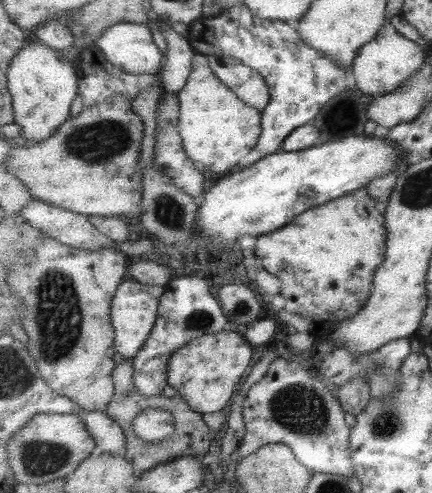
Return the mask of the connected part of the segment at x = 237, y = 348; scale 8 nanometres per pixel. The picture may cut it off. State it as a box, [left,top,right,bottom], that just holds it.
[169,328,254,414]

